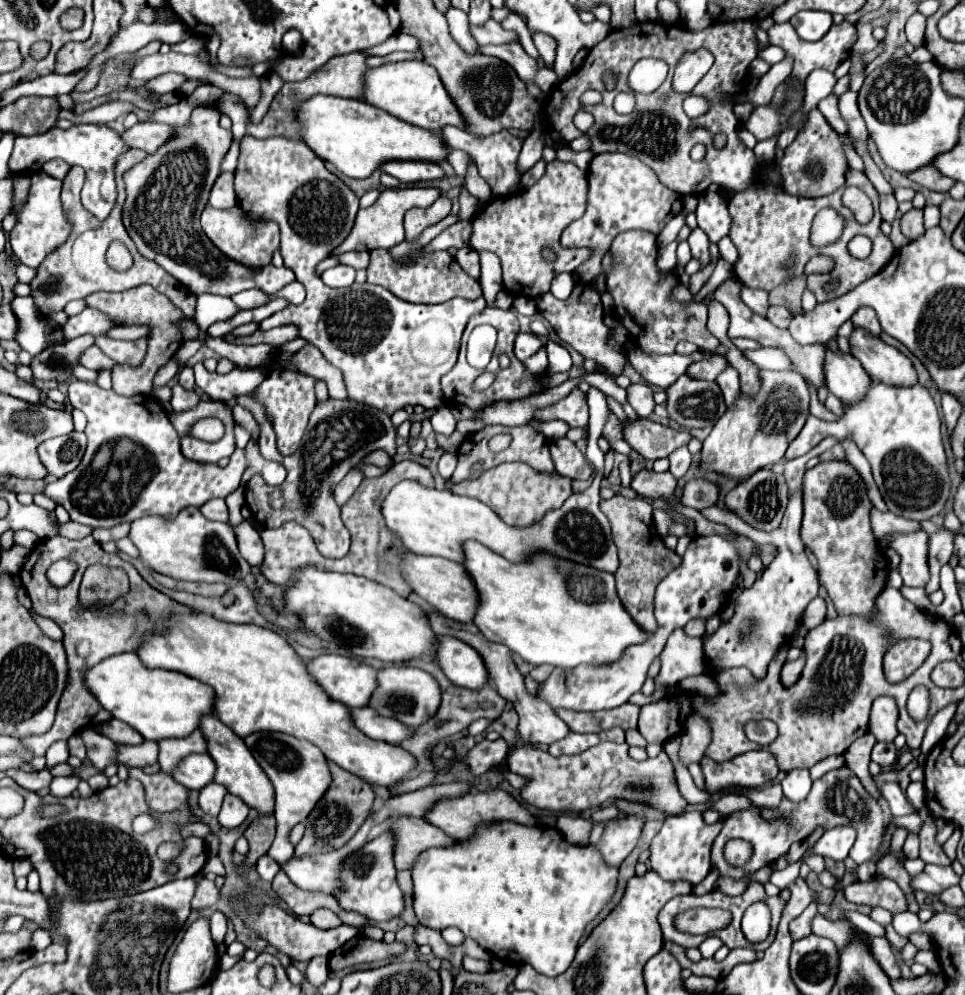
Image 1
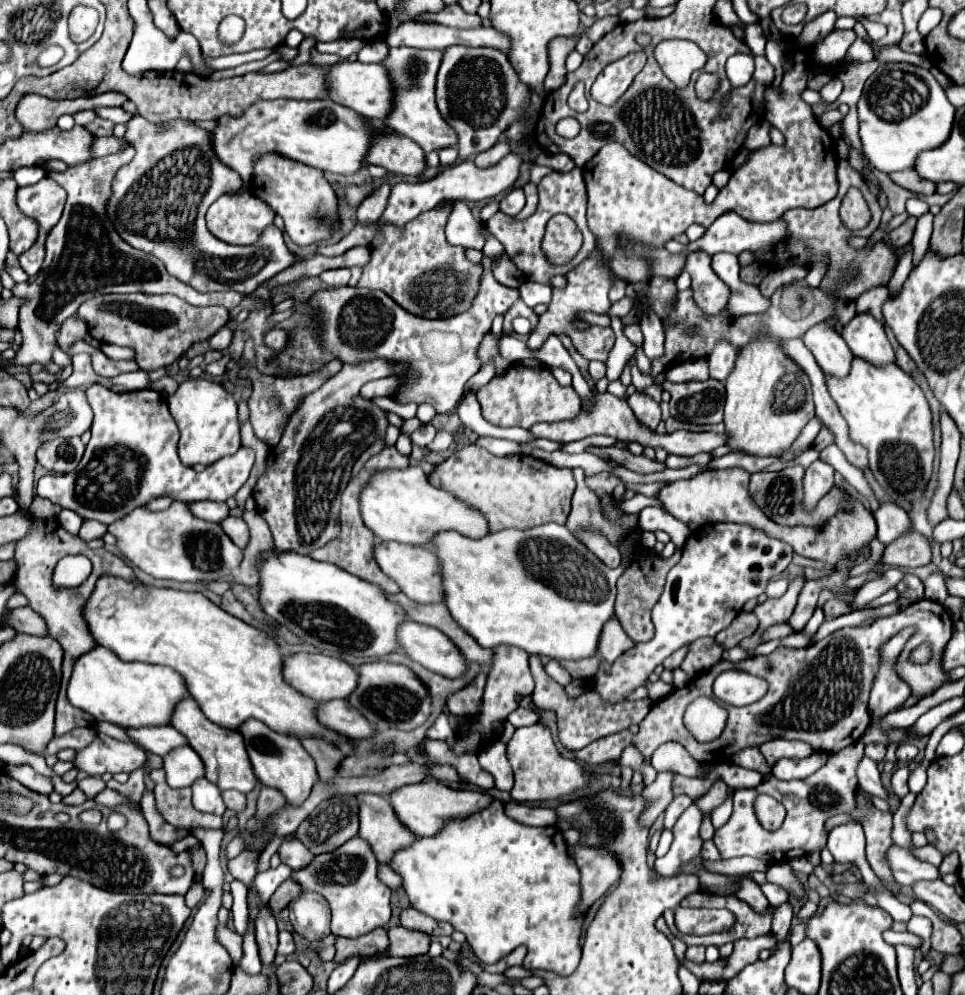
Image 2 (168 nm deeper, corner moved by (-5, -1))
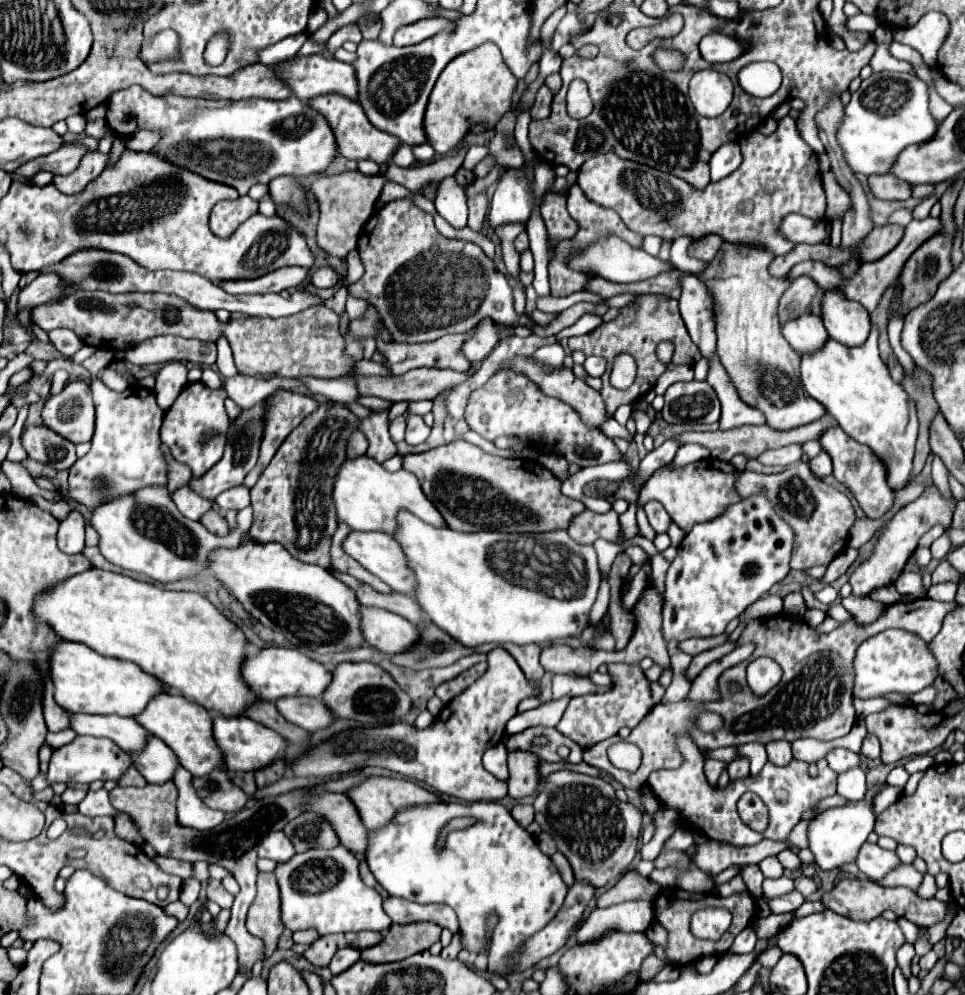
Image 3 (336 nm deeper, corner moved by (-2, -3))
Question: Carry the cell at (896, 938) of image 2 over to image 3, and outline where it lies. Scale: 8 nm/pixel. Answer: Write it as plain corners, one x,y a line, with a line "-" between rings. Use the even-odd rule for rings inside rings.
906,941
902,947
898,947
898,951
896,951
897,965
902,967
906,979
910,977
910,961
912,961
912,957
914,957
914,945
912,943

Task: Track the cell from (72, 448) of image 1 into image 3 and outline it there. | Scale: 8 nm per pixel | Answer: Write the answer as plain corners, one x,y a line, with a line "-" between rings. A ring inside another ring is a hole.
28,427
22,435
22,445
28,453
28,457
32,457
34,461
52,465
54,469
62,471
62,469
70,469
76,461
76,451
74,445
56,435
54,431
46,429
46,427

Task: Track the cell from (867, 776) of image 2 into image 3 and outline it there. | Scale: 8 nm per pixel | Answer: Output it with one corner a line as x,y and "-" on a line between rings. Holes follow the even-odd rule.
832,749
826,755
826,761
836,773
844,773
844,771
850,771
854,767
860,767
862,757
860,757
860,753
852,753
848,749

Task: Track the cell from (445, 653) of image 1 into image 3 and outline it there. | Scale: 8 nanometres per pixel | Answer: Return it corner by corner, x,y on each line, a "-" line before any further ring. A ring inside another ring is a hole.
362,607
362,631
372,647
390,657
408,653
420,641
420,631
414,623
374,607

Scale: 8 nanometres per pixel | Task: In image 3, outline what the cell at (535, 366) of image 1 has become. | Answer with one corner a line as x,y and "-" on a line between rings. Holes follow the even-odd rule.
512,369
496,371
484,387
470,395
466,421
472,431
480,433
488,441
502,435
526,435
544,453
560,453
566,461
582,467
624,461
624,455
600,429
586,429
578,413
568,403
544,395
534,381

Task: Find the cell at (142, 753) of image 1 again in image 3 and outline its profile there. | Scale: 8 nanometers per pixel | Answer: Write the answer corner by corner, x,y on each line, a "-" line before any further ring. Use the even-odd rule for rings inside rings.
76,737
72,743
64,745
62,749
56,749
52,759
50,759
50,769
48,769
48,781
64,781
64,783
84,783
90,785
96,779
108,781
108,779
120,779
126,769
132,767
132,757
122,751
114,741
102,739
102,737

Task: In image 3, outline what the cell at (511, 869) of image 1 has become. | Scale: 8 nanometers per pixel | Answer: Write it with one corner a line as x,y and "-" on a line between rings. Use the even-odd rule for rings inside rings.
478,801
470,805
462,803
438,803
438,805
420,805
420,807
410,807
402,809
394,821
386,829
370,831
368,837
368,851
366,851
366,861
370,865
370,871
378,879
378,883
392,895
392,897
402,897
414,903
444,903
452,907
458,915
460,923
460,939
464,949
472,953
482,953
486,951
488,955
488,971
490,973
500,973
500,975
510,975
512,971
512,961
520,953
522,945
526,939
530,939
534,933
542,931
560,911
568,885
562,881
558,869
554,867
552,859
544,855
536,843
536,837
530,835
526,829
522,829
510,811
496,803
496,801
-
456,817
472,817
476,819
474,825
466,829
456,829
446,835
446,843
442,849
436,847
442,829
446,827
448,821
-
490,911
496,911
500,917
500,923
492,937
486,937
486,915

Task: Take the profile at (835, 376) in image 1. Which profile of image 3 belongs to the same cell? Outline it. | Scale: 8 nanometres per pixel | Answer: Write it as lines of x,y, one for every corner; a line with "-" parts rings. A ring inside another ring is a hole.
804,313
782,325
782,335
798,353
816,353
830,339
822,319
812,313

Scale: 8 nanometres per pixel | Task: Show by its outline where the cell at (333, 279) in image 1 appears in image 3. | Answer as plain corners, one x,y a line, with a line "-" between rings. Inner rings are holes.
324,267
324,269
314,271
310,281
316,287
334,287
338,283
338,273
334,269
330,269
330,267

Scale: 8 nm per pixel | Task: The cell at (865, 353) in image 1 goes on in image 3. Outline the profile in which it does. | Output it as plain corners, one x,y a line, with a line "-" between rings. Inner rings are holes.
826,293
822,299
822,321
830,337
848,347
864,345
870,335
870,313
838,293

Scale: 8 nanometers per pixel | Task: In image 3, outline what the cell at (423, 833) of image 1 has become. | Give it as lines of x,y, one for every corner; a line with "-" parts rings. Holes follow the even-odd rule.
346,793
322,795
306,811
322,813
322,817
326,817
334,825
334,831
338,833
342,845
346,845
354,853
366,853
368,829
360,821
360,813

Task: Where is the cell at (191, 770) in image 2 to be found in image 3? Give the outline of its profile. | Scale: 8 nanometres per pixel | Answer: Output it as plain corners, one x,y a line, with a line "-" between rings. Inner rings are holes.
158,737
150,739
150,745
146,747
146,751
130,753
130,755
132,755
134,767
138,767
138,771
146,777
146,781
156,785
164,785
166,781
172,781
176,769
180,767
180,761
174,755
174,751

